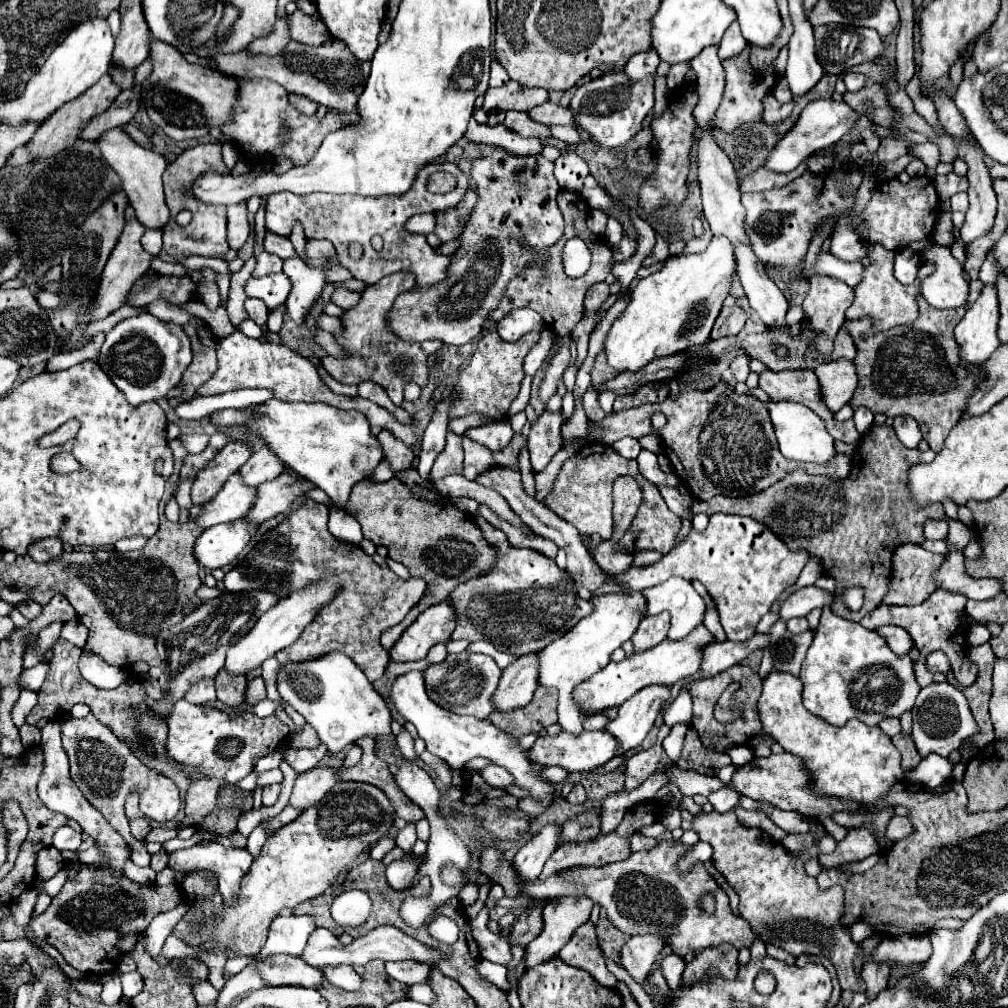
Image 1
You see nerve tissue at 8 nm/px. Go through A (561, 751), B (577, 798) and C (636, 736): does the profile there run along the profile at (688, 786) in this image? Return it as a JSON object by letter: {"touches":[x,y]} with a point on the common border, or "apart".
{"A":"apart","B":"apart","C":"apart"}

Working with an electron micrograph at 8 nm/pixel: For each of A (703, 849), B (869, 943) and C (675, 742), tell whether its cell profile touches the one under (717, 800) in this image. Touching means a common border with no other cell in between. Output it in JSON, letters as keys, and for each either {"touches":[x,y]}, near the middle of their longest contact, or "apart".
{"A":"apart","B":{"touches":[723,812]},"C":"apart"}

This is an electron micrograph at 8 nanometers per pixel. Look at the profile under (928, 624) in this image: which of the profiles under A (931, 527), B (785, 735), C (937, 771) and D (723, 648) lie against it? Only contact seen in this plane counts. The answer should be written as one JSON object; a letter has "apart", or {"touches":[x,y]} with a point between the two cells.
{"A":"apart","B":"apart","C":"apart","D":"apart"}

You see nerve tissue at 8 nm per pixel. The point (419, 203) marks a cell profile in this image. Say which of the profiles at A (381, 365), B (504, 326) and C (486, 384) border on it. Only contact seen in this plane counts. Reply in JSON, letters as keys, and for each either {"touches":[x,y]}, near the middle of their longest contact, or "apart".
{"A":{"touches":[396,272]},"B":"apart","C":"apart"}

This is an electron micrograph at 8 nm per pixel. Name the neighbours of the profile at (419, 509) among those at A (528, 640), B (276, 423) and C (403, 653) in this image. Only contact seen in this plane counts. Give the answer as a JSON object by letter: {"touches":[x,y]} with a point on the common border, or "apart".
{"A":{"touches":[491,567]},"B":{"touches":[351,489]},"C":{"touches":[414,621]}}

